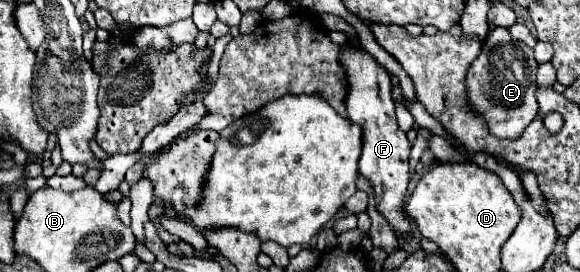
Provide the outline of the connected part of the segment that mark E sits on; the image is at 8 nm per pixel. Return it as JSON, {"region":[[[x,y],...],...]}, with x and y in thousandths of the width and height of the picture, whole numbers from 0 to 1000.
{"region":[[[848,103],[834,140],[831,191],[814,228],[803,301],[817,404],[838,441],[845,485],[855,507],[886,515],[924,434],[928,419],[928,375],[921,360],[924,250],[928,228],[921,221],[917,176],[910,176],[900,154],[886,154],[872,103]]]}

